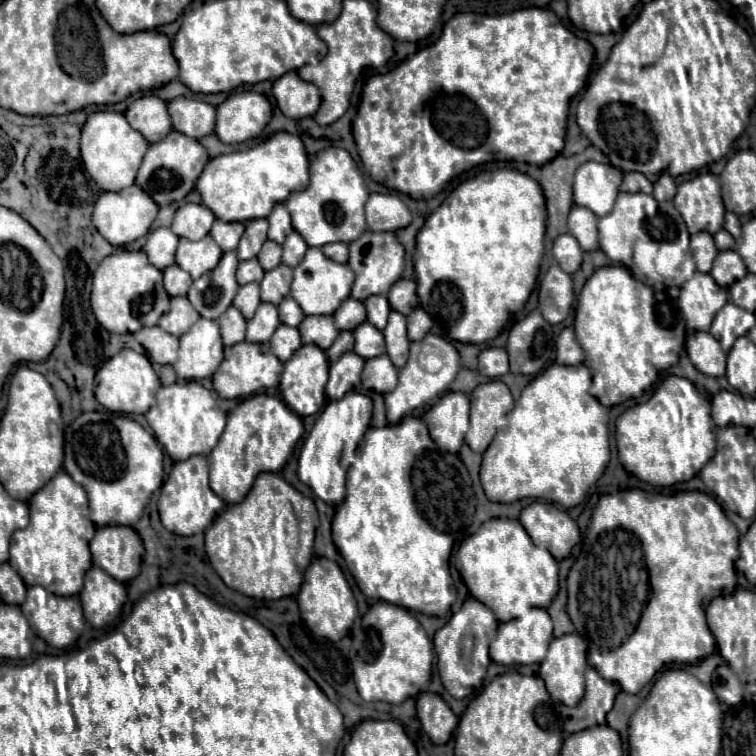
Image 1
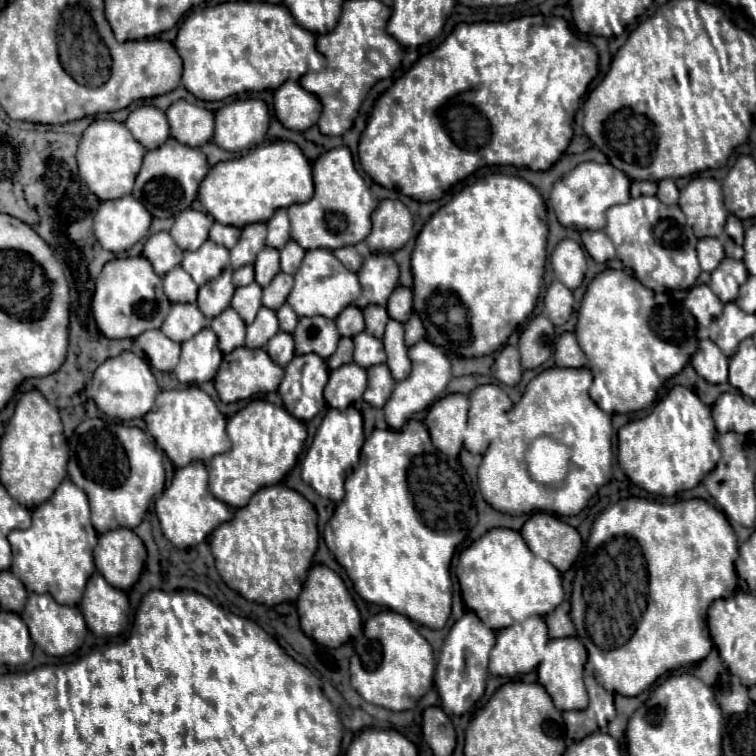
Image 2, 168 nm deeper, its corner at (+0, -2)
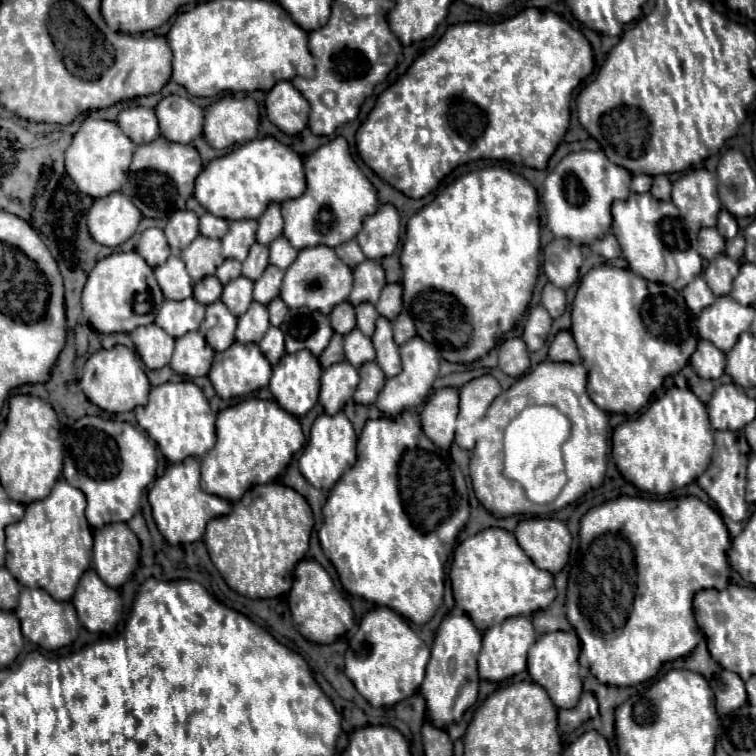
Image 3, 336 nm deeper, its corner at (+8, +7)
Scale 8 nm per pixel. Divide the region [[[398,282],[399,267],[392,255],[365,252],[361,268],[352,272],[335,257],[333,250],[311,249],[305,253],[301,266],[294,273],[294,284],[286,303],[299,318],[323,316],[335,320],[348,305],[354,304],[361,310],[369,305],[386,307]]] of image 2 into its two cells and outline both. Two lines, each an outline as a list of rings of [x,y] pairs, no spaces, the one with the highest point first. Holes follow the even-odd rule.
[[[318,248],[305,253],[301,266],[294,273],[294,284],[286,303],[299,318],[323,316],[335,320],[343,309],[357,302],[361,293],[362,287],[356,272],[347,269],[335,257],[333,250]]]
[[[365,252],[363,264],[356,274],[362,293],[354,305],[361,310],[369,305],[386,307],[387,300],[399,282],[399,267],[392,255]]]

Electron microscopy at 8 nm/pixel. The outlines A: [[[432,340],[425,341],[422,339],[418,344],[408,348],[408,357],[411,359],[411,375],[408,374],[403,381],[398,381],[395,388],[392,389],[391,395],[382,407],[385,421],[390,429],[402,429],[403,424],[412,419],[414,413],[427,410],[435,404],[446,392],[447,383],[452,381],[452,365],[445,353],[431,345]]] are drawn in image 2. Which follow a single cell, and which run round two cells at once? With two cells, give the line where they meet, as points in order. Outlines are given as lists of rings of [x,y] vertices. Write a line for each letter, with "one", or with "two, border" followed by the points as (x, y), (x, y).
A: one

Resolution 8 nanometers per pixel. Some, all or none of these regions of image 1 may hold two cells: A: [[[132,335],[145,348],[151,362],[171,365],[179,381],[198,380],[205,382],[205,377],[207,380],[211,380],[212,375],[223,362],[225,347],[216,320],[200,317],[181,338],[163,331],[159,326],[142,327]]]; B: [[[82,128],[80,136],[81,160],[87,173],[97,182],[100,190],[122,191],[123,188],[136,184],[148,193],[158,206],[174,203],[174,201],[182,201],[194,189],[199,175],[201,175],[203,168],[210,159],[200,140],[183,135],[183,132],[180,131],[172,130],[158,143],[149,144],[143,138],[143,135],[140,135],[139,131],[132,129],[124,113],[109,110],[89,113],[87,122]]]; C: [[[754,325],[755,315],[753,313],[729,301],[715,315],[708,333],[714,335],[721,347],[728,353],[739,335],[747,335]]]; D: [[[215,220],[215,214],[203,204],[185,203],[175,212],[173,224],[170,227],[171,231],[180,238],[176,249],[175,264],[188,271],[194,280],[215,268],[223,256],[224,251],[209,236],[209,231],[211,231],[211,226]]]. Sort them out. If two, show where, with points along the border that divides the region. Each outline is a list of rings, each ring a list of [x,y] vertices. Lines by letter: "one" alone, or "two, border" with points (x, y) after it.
A: two, border (179, 338), (179, 346), (173, 365)
B: two, border (150, 144), (146, 148), (138, 166), (134, 180), (135, 183)
C: one
D: two, border (208, 234), (198, 239), (182, 236), (180, 238)

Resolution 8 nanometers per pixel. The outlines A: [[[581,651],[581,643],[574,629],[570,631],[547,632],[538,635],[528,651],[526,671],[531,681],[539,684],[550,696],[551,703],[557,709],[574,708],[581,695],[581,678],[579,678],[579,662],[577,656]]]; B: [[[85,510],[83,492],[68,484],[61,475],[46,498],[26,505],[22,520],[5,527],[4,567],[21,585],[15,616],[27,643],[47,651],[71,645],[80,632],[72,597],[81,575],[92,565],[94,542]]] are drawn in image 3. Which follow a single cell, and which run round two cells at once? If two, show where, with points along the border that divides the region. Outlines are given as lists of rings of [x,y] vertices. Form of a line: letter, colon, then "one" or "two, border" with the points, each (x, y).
A: one
B: two, border (21, 587), (39, 587), (55, 599), (71, 601)

